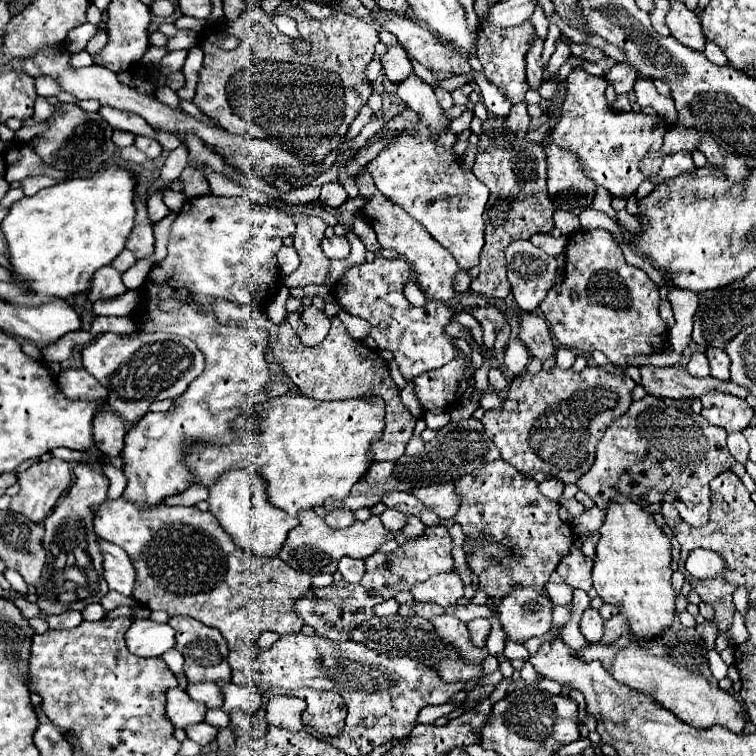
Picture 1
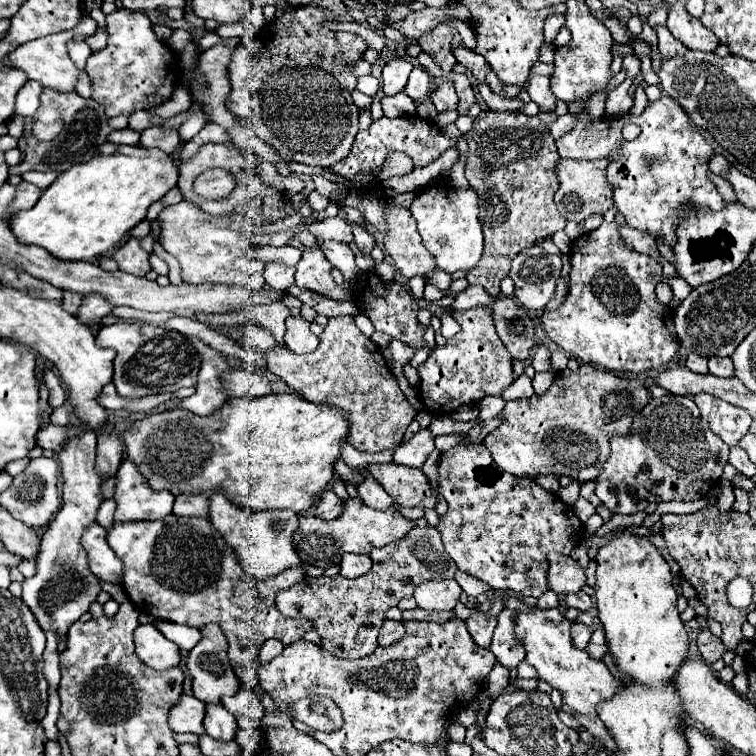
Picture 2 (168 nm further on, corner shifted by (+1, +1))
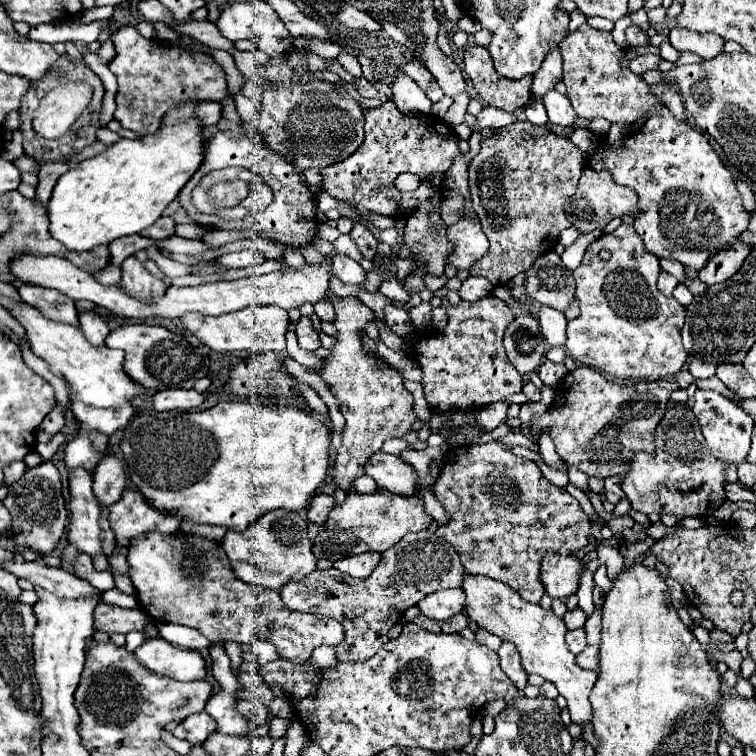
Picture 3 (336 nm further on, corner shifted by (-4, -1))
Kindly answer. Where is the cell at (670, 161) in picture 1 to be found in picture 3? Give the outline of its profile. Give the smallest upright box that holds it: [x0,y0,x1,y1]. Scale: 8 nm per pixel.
[587,105,749,271]

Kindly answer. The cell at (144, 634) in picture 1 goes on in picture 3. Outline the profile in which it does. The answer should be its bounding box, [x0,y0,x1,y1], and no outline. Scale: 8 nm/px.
[135,637,205,681]

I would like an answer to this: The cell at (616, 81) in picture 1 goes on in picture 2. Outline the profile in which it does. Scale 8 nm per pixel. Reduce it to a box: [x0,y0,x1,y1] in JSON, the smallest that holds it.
[624,55,640,77]

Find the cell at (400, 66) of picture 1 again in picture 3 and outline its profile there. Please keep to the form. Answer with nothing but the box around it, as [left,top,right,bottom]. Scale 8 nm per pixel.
[391,71,431,115]

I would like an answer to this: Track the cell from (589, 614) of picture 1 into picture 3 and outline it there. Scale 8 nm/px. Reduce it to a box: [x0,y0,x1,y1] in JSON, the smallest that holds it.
[567,629,587,655]

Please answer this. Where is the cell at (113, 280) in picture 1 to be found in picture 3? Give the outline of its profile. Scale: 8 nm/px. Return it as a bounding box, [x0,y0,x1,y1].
[79,311,109,345]

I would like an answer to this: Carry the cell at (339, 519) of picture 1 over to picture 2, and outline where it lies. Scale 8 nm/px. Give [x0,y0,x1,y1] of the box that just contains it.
[314,489,342,521]

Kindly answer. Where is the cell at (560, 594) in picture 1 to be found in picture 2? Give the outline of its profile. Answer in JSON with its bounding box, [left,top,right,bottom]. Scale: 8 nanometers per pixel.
[558,593,594,611]

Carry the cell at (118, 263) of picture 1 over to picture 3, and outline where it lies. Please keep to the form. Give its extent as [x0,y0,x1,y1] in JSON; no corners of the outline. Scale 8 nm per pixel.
[95,263,121,285]

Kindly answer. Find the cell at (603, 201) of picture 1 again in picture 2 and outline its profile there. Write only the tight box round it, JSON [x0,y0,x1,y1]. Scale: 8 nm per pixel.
[620,225,660,259]

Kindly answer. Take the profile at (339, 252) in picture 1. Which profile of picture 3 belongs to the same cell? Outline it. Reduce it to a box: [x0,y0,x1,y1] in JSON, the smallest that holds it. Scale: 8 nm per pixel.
[331,253,365,285]

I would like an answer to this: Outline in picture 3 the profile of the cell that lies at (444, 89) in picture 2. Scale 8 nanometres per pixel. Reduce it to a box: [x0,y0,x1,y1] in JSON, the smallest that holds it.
[445,93,469,127]

